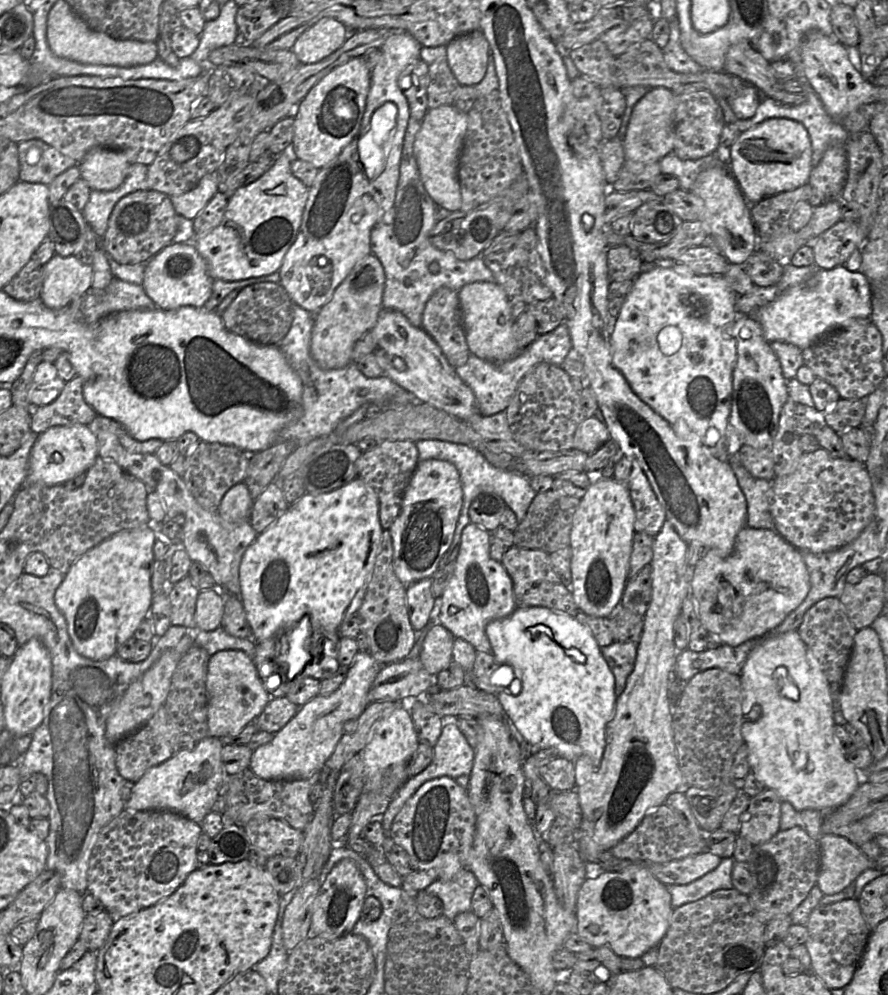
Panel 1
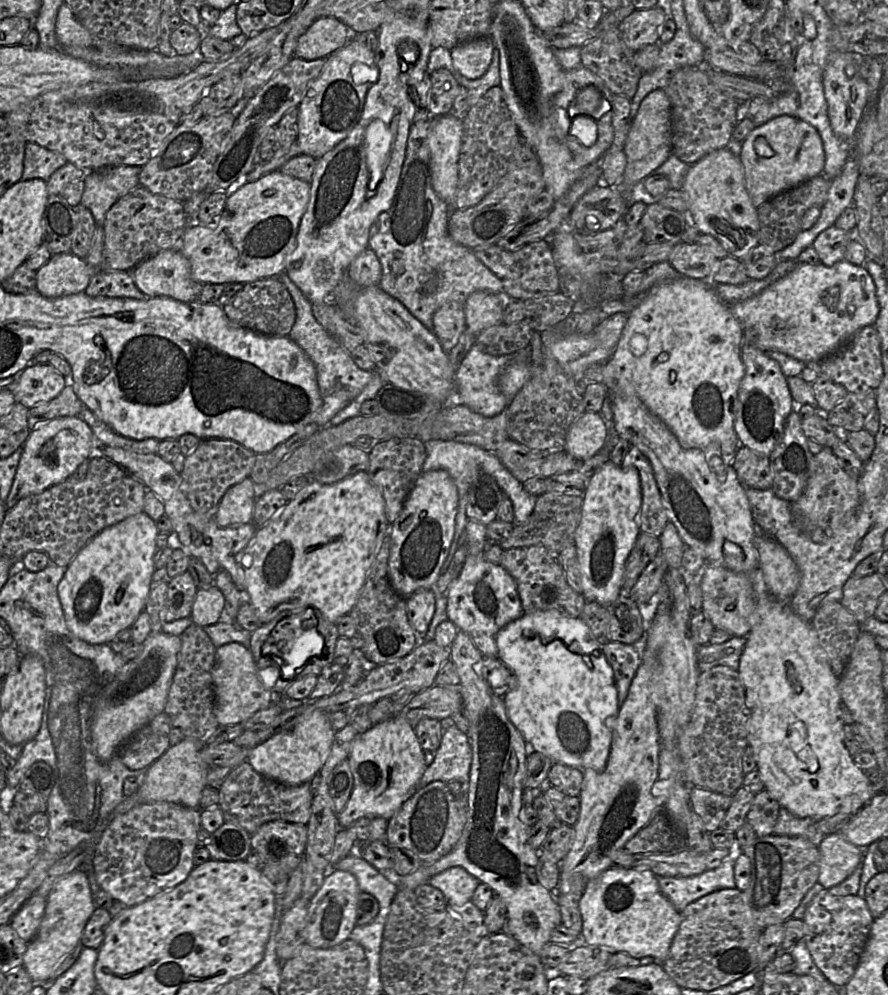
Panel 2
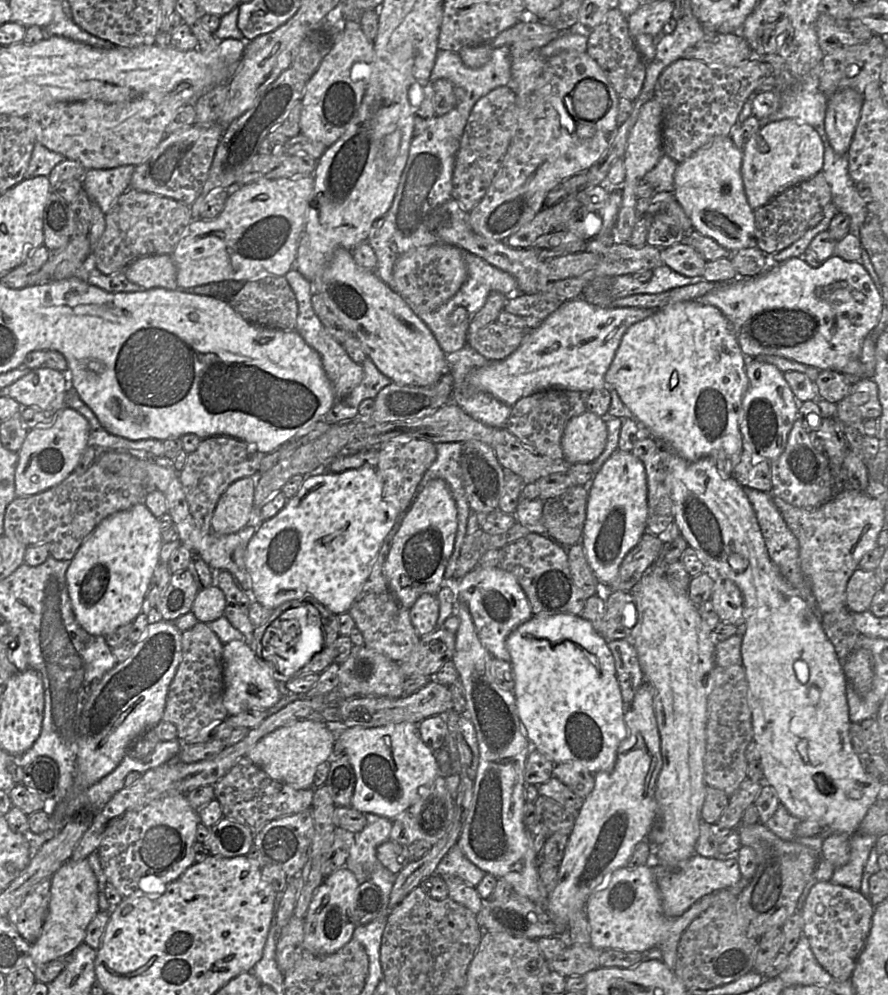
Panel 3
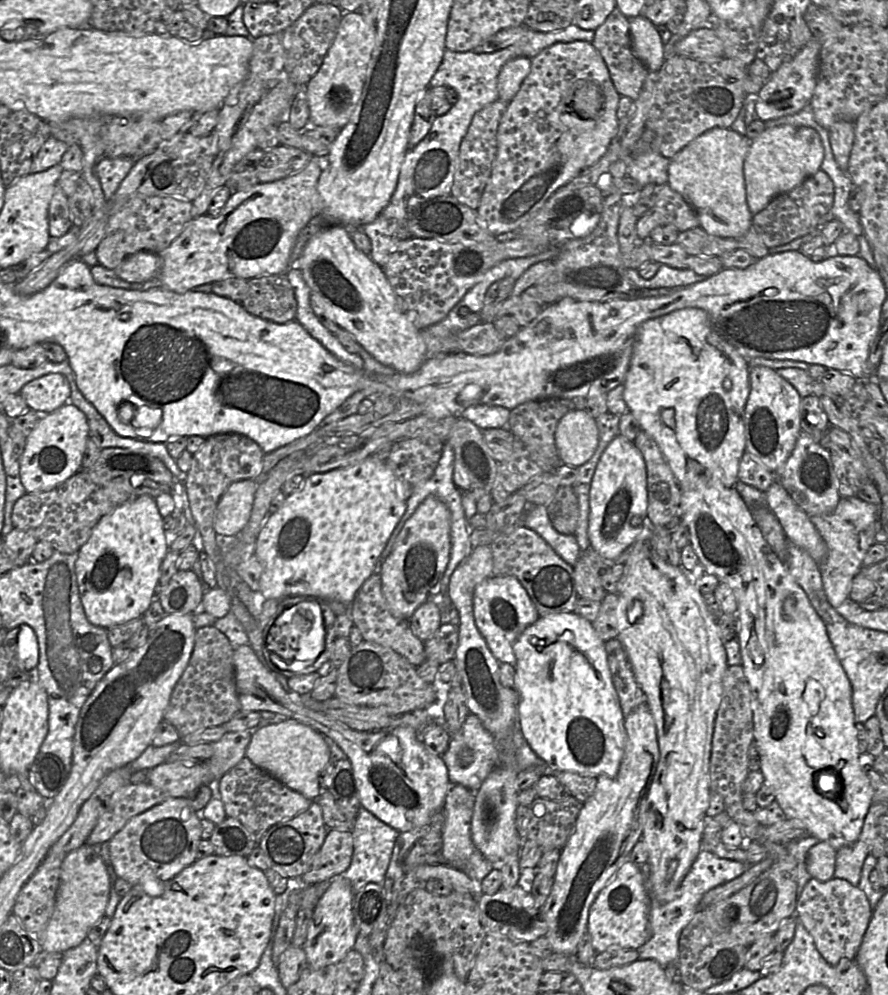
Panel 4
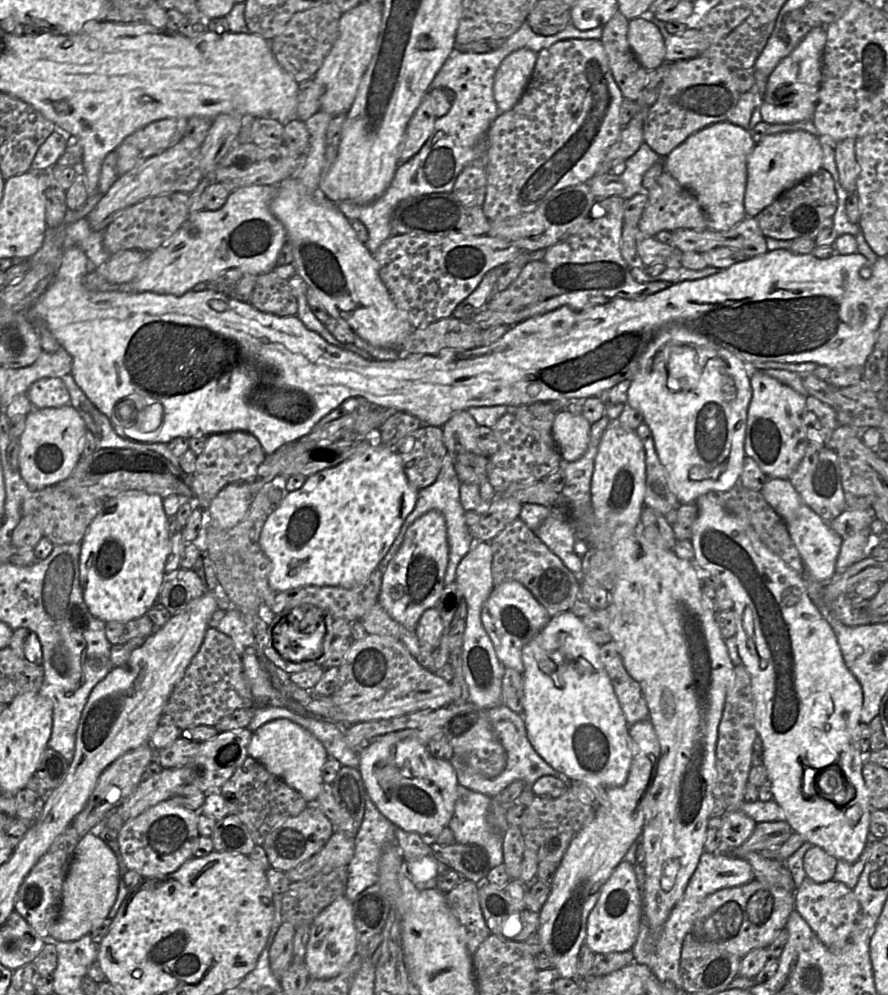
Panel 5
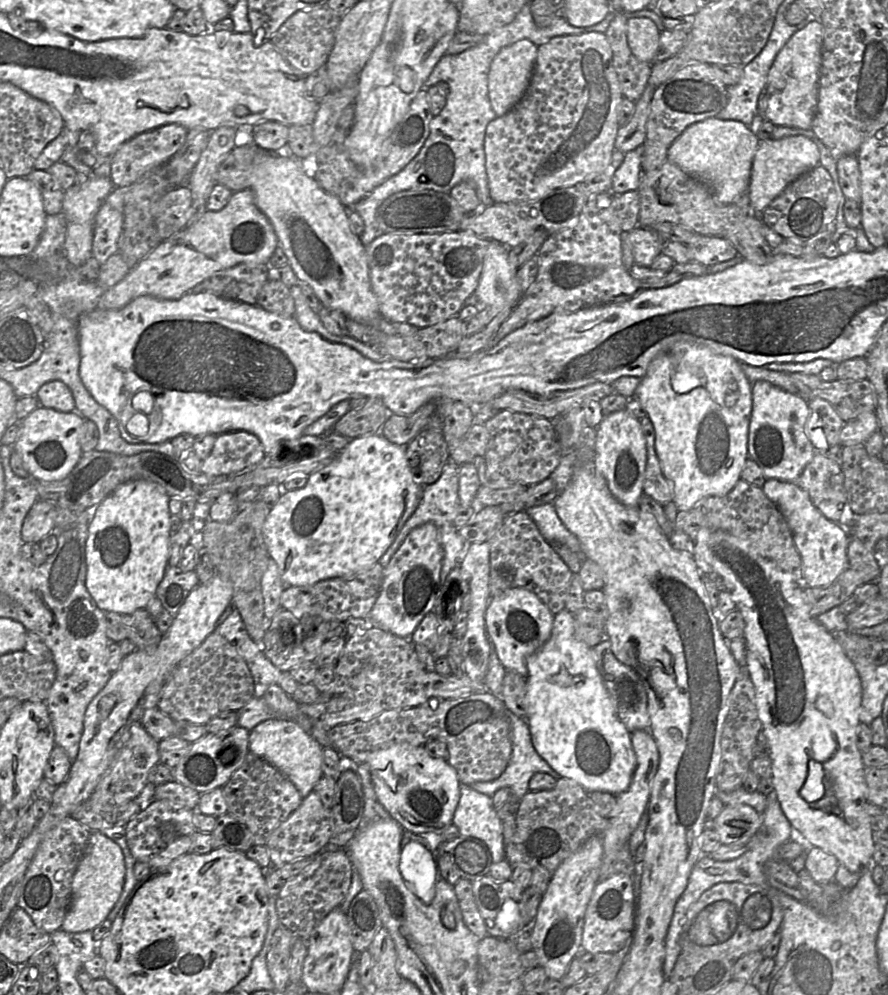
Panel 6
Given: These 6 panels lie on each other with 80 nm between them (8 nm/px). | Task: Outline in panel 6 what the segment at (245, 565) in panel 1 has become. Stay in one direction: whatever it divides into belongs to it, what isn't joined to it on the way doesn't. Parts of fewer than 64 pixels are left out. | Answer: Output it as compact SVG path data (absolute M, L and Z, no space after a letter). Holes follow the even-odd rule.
M380 433L350 440L335 458L309 475L303 488L287 491L281 496L265 520L264 541L286 586L307 586L369 570L394 542L421 500L424 486L413 480L405 446L391 443Z

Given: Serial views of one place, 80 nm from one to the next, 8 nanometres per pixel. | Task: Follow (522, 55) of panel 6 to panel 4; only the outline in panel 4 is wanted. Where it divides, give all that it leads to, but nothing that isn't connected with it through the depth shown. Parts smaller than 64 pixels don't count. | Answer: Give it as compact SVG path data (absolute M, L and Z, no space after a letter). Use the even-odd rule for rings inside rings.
M520 56L509 60L501 68L497 87L499 99L509 103L519 91L531 69L531 59Z

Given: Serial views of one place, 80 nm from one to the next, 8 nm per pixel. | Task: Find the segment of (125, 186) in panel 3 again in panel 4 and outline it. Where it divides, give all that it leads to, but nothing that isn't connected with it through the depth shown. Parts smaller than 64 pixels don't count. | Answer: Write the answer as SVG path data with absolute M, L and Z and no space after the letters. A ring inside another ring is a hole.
M132 157L102 158L95 166L105 201L116 192L135 163Z

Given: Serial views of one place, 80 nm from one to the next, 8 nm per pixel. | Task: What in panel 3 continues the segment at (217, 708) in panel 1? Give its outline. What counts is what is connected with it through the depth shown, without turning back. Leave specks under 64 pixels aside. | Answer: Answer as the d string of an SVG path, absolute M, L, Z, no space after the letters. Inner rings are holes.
M232 640L224 645L223 679L223 704L229 716L248 710L268 710L282 698L271 669L256 656L244 641Z

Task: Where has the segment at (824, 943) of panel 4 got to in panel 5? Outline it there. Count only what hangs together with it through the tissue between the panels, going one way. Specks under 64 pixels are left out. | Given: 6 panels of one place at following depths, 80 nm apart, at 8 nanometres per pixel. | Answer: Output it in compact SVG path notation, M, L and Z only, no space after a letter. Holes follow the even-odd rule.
M805 877L795 891L795 910L803 917L818 939L833 953L841 953L848 943L860 914L860 904L853 890L844 883L830 880L817 883Z

